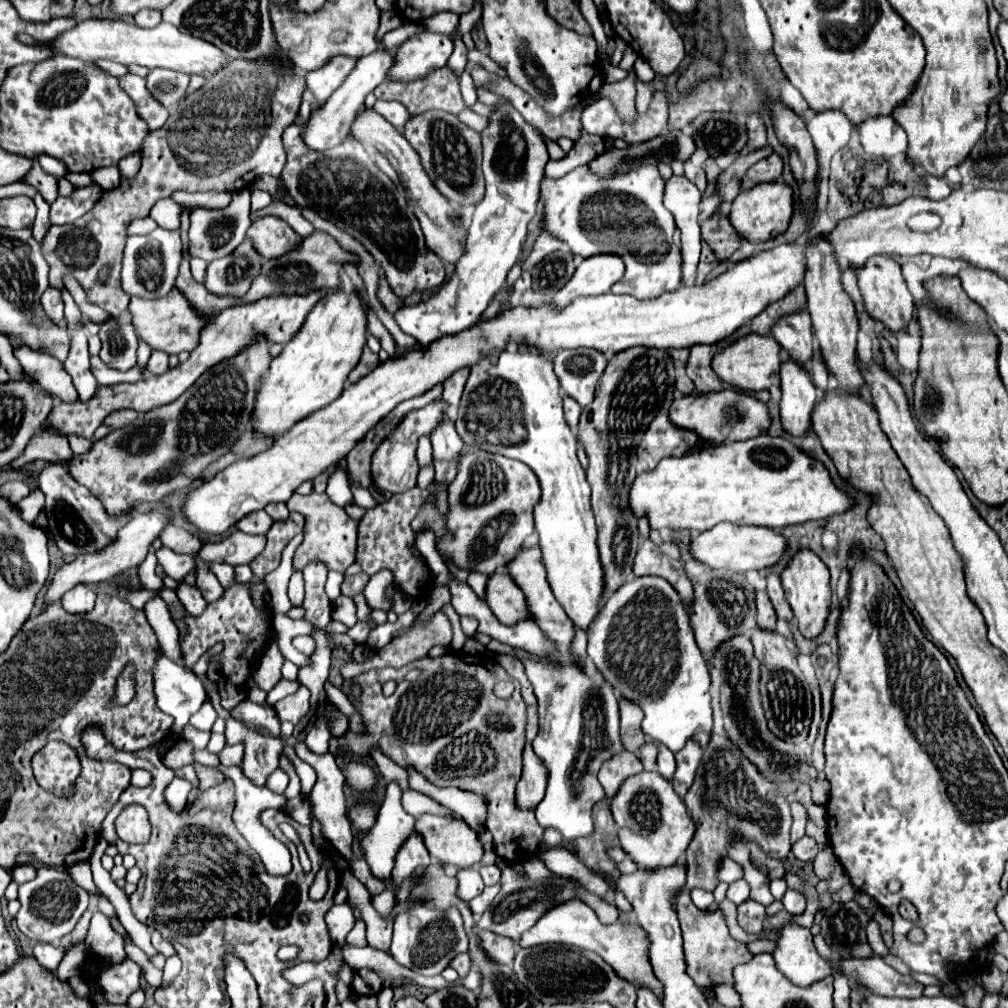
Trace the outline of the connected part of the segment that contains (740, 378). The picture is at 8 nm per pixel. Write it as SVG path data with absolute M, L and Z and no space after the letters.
M748 334L740 338L738 342L730 344L728 348L724 348L720 354L716 354L712 360L712 368L730 386L742 392L758 392L758 390L770 390L772 386L780 386L782 362L784 358L782 358L780 344L774 338L760 336L760 334Z

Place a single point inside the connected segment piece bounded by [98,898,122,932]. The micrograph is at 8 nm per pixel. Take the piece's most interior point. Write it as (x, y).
(104, 906)

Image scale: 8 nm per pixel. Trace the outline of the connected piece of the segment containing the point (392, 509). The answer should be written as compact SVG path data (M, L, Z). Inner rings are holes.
M412 488L402 494L394 494L388 502L382 502L376 508L366 510L364 520L360 520L360 526L358 526L356 562L362 564L362 570L372 576L382 568L390 568L394 572L394 584L412 598L424 596L426 592L424 588L428 585L428 578L431 578L428 568L410 552L410 544L414 542L414 536L416 536L416 532L410 528L410 522L418 514L418 508L428 498L428 494L430 494L430 488L426 490Z

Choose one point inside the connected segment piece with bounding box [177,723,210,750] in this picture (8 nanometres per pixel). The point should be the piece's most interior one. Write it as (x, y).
(199, 739)

